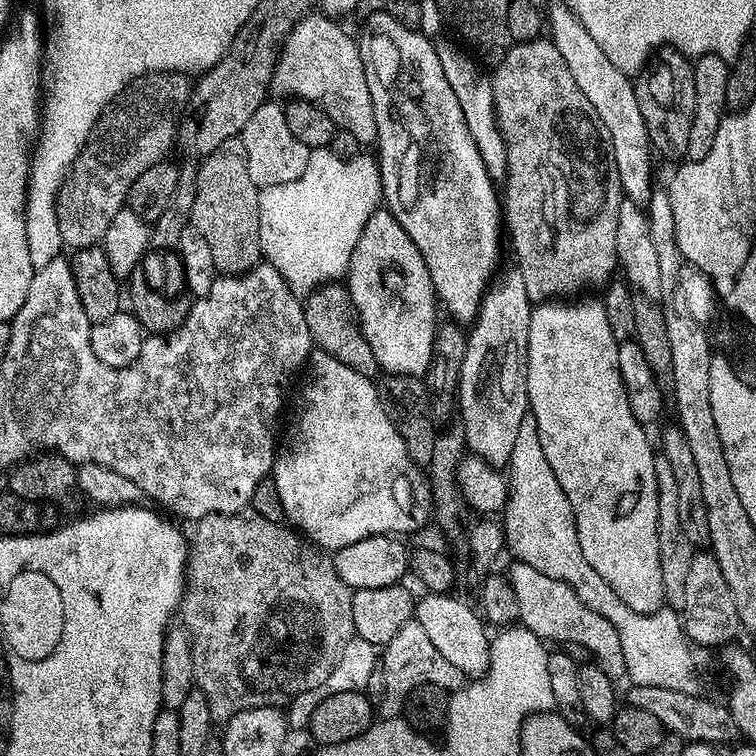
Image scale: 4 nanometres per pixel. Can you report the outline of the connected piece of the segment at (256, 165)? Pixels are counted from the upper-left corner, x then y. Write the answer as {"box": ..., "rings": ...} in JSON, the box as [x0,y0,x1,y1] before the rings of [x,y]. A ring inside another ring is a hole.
{"box":[239,102,313,190],"rings":[[[265,102],[258,106],[250,122],[240,131],[239,138],[242,146],[246,146],[246,166],[257,188],[263,190],[270,186],[294,184],[304,176],[306,162],[310,162],[313,149],[308,148],[306,142],[298,142],[298,138],[294,138],[290,126],[286,126],[286,114],[279,103]]]}

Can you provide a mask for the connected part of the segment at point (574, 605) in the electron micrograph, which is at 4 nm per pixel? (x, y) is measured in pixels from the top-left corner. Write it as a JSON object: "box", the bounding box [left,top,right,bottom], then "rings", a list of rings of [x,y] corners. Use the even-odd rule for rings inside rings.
{"box":[508,561,625,680],"rings":[[[515,561],[508,573],[508,581],[515,592],[518,602],[519,621],[523,627],[530,629],[540,639],[562,642],[565,639],[586,648],[593,656],[602,671],[613,680],[623,679],[625,659],[622,655],[622,646],[618,639],[618,632],[602,614],[591,610],[580,598],[572,587],[566,582],[561,582],[550,575],[542,574],[528,563]]]}

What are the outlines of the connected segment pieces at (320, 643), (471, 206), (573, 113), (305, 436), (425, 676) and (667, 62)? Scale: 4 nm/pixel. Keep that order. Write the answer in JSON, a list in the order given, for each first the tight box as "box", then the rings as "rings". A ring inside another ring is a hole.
[{"box":[178,510,356,726],"rings":[[[245,510],[242,512],[204,516],[202,519],[195,521],[193,528],[196,529],[193,530],[192,536],[190,532],[188,566],[184,582],[184,598],[180,602],[178,616],[179,619],[184,619],[181,620],[183,627],[187,628],[188,635],[192,638],[192,679],[195,687],[202,694],[206,694],[206,702],[210,702],[210,714],[212,715],[213,721],[220,726],[227,724],[230,718],[234,718],[234,714],[242,714],[242,710],[250,710],[251,708],[280,708],[289,704],[298,694],[302,694],[306,690],[314,690],[314,686],[322,686],[322,682],[326,682],[326,678],[330,678],[334,666],[338,666],[338,658],[342,658],[342,650],[346,650],[346,642],[350,642],[356,636],[356,631],[354,630],[354,606],[352,605],[353,589],[348,588],[346,582],[342,582],[342,578],[338,578],[338,570],[332,565],[331,559],[323,551],[317,550],[303,535],[297,534],[291,527],[288,527],[289,529],[284,527],[285,525],[281,522],[270,521],[267,518],[262,518],[262,515],[253,510]]]},{"box":[358,10,502,322],"rings":[[[376,10],[369,16],[372,17],[365,22],[364,29],[361,30],[360,36],[358,32],[358,43],[360,45],[362,66],[366,70],[366,86],[370,86],[370,98],[374,106],[376,144],[378,145],[378,149],[380,148],[378,163],[380,165],[382,200],[386,205],[387,211],[392,212],[394,218],[398,218],[402,230],[406,230],[406,234],[410,234],[410,242],[414,242],[414,246],[418,246],[418,250],[426,262],[426,270],[430,270],[430,282],[434,286],[436,299],[442,305],[443,311],[445,308],[445,310],[452,315],[449,317],[451,317],[453,321],[471,322],[476,319],[484,293],[487,291],[488,285],[492,280],[492,275],[495,273],[494,264],[498,260],[500,232],[502,236],[499,197],[497,195],[496,197],[494,196],[492,190],[494,186],[491,176],[481,162],[477,147],[474,146],[474,140],[470,138],[466,120],[462,118],[462,106],[458,106],[458,98],[454,94],[454,90],[450,90],[450,82],[446,82],[446,74],[442,74],[442,62],[438,62],[436,44],[433,43],[433,41],[428,41],[427,38],[423,36],[423,31],[408,28],[402,22],[398,22],[398,18],[394,18],[388,12]]]},{"box":[490,38,622,302],"rings":[[[541,38],[527,40],[521,44],[513,43],[500,64],[495,65],[490,76],[492,89],[494,90],[494,102],[496,103],[496,124],[500,127],[500,133],[506,144],[506,162],[508,174],[502,181],[504,194],[502,193],[502,220],[506,225],[506,232],[512,235],[512,248],[516,251],[515,271],[522,274],[522,283],[526,285],[526,294],[533,302],[548,302],[553,298],[572,298],[583,288],[596,288],[607,285],[613,279],[618,268],[616,259],[616,239],[618,238],[618,214],[622,189],[618,178],[618,166],[614,162],[612,145],[608,142],[608,134],[601,124],[594,106],[586,102],[586,94],[578,90],[578,82],[574,82],[574,74],[562,62],[562,54],[558,54],[551,39]]]},{"box":[270,350,432,550],"rings":[[[319,350],[313,351],[312,355],[308,357],[307,372],[308,377],[304,380],[304,389],[300,392],[300,413],[296,416],[296,425],[293,426],[288,441],[285,444],[283,441],[282,447],[277,451],[276,460],[272,464],[270,473],[270,479],[277,486],[278,497],[284,507],[285,517],[288,520],[292,519],[291,523],[320,550],[345,548],[350,546],[352,542],[362,542],[362,538],[370,538],[371,536],[404,534],[400,532],[411,534],[429,523],[432,514],[432,492],[428,488],[428,477],[422,471],[421,465],[416,464],[410,458],[402,434],[398,434],[394,422],[386,414],[384,404],[380,401],[380,389],[374,383],[373,377],[358,374],[358,370],[350,370],[350,366],[338,362],[338,358]]]},{"box":[378,618,466,718],"rings":[[[415,618],[408,621],[390,642],[382,648],[382,667],[386,678],[385,698],[378,705],[378,712],[384,718],[396,718],[404,711],[404,701],[418,686],[423,684],[433,684],[442,686],[448,693],[459,692],[466,683],[466,677],[458,666],[453,666],[447,658],[442,658],[438,650],[434,647],[434,642],[426,635],[426,630]]]},{"box":[634,47,694,161],"rings":[[[670,47],[662,48],[645,64],[643,72],[634,80],[638,110],[642,110],[642,122],[646,122],[649,145],[668,160],[679,161],[688,154],[690,125],[694,122],[692,65],[693,61],[684,53]]]}]

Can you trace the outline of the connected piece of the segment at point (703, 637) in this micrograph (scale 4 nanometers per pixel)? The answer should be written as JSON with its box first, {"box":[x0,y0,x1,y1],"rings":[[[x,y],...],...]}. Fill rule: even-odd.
{"box":[682,550,742,649],"rings":[[[700,550],[690,562],[690,571],[686,577],[686,602],[682,609],[684,634],[693,645],[701,644],[704,648],[723,649],[731,645],[742,629],[738,618],[738,606],[734,606],[734,594],[730,594],[730,586],[726,586],[726,578],[722,574],[722,566],[718,566],[718,558],[711,551]]]}

